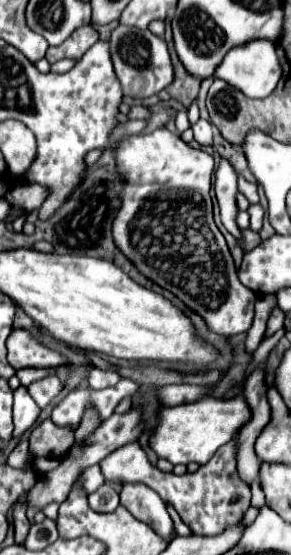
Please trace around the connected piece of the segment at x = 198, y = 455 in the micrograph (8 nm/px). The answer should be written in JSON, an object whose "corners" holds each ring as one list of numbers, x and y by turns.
{"corners":[[241,396,231,400,221,398,203,398,193,404,179,404,173,408,159,408,157,424,149,436,149,448,157,458,165,458,171,464,207,464,213,454,227,444,239,426,249,420,249,408]]}

